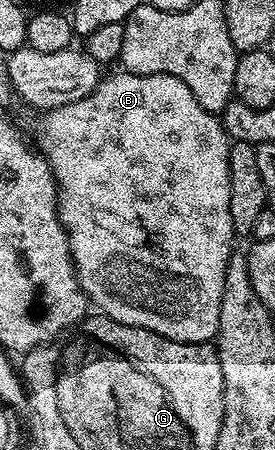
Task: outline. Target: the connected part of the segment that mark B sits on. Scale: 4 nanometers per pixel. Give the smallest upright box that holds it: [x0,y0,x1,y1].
[34,72,237,343]

